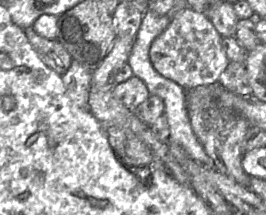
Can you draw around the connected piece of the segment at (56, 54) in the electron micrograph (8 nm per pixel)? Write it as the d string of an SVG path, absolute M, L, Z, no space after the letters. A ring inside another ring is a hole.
M32 26L24 31L41 60L56 73L64 75L73 60L64 46L57 39L51 40L41 37Z

